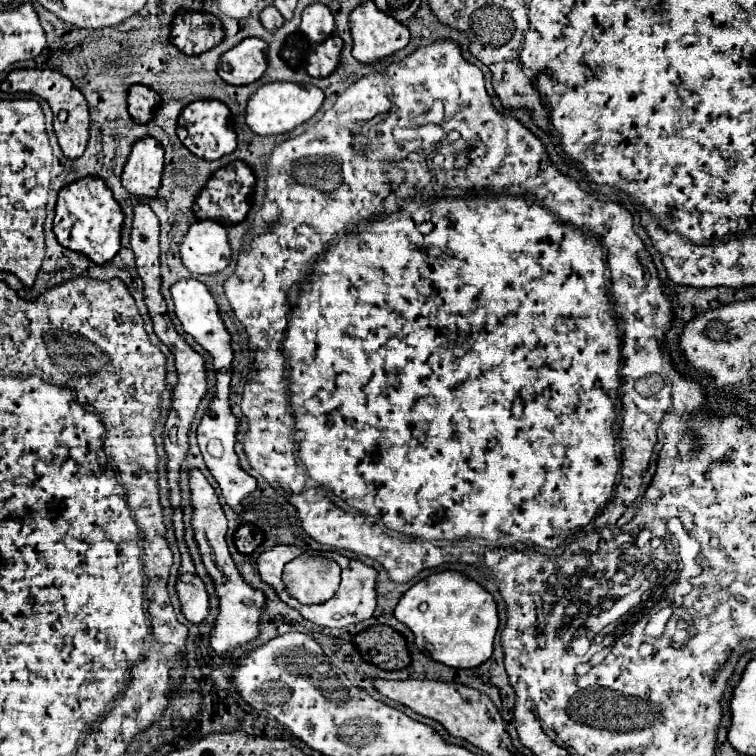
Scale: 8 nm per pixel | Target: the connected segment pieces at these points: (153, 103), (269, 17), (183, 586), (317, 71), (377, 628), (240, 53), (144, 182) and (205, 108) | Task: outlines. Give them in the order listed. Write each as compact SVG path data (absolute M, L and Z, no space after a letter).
M132 85L128 93L128 111L136 123L152 121L152 115L160 107L160 95L144 85Z
M266 7L260 13L260 21L268 31L276 31L278 27L284 25L284 17L280 15L280 11L276 11L276 7Z
M178 583L178 599L182 603L182 613L190 623L200 625L210 615L210 601L204 583Z
M332 35L324 43L320 43L308 57L308 75L312 77L328 77L340 63L340 51L342 51L342 39L338 35Z
M374 625L366 631L360 631L354 637L364 661L370 661L382 669L404 669L412 663L406 639L388 625Z
M248 37L222 55L218 75L230 85L248 85L258 81L268 69L268 43Z
M152 137L140 139L134 143L132 153L124 165L122 187L132 195L150 199L160 189L162 171L164 171L162 145Z
M204 99L204 101L194 101L190 103L178 119L178 137L190 149L194 155L206 159L206 161L216 161L228 153L232 153L238 145L236 131L232 129L232 113L222 101L214 99Z

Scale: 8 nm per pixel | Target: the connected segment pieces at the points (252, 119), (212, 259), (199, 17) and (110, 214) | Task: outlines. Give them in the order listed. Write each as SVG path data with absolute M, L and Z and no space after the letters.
M286 81L268 83L268 85L262 85L250 97L246 107L246 123L256 135L268 135L268 137L282 135L296 129L310 117L314 117L322 107L322 103L324 103L324 93L314 85L298 85L298 83L286 83Z
M196 221L182 245L182 263L194 275L214 275L222 271L232 255L226 227L218 221Z
M190 11L176 15L172 25L172 43L186 55L200 55L224 41L224 27L210 13Z
M84 177L60 189L54 217L54 233L60 245L84 253L98 265L110 261L120 249L120 231L124 215L110 187L100 177Z

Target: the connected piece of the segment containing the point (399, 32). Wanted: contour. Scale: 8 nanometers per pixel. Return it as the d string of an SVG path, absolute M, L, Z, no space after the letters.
M366 1L352 11L350 29L354 39L352 55L364 65L394 55L410 41L408 27L396 23L390 15L384 15L372 1Z

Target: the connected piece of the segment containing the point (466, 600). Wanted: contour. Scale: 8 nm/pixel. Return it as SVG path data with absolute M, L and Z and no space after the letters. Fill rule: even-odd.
M452 569L434 573L412 585L398 601L394 615L414 631L420 651L428 653L440 663L446 663L448 667L464 669L478 667L480 663L490 659L494 637L500 625L494 597L468 575ZM424 601L428 603L428 611L422 613L418 607Z

